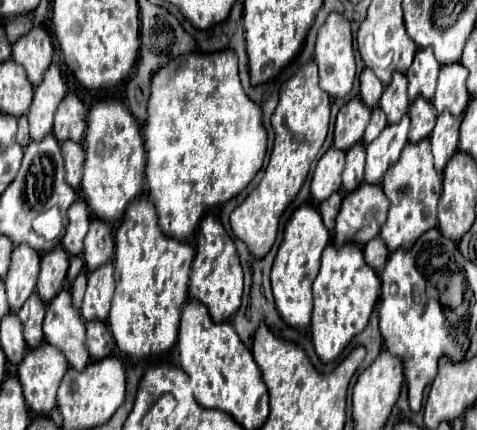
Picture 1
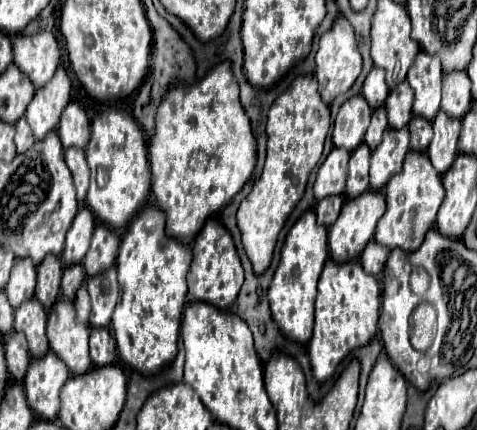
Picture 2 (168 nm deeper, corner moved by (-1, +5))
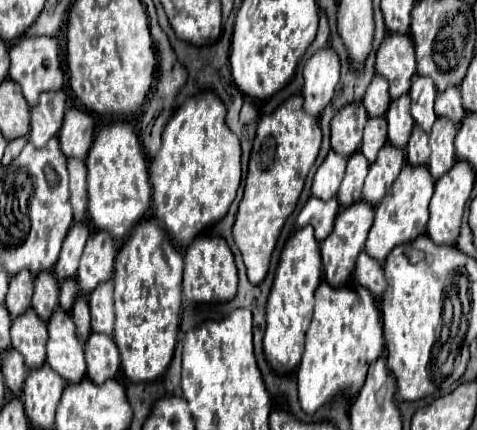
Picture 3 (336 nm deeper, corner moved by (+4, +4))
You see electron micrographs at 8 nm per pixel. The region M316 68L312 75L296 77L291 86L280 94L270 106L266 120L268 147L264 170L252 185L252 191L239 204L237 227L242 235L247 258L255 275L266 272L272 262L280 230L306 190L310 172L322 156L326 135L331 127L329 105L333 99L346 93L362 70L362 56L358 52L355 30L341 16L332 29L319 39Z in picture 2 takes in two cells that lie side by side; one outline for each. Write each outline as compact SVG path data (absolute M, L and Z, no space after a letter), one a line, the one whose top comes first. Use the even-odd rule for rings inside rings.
M340 15L332 25L332 29L325 32L319 40L320 47L315 56L316 68L313 76L316 77L318 92L323 102L330 105L335 97L346 93L353 86L362 70L363 60L358 52L359 42L355 30L344 16Z
M313 74L296 77L268 110L265 128L268 147L264 170L253 183L250 194L239 204L236 213L237 227L242 235L241 244L255 275L267 271L280 230L304 196L308 176L323 153L324 140L331 127L330 114L329 105L323 102Z

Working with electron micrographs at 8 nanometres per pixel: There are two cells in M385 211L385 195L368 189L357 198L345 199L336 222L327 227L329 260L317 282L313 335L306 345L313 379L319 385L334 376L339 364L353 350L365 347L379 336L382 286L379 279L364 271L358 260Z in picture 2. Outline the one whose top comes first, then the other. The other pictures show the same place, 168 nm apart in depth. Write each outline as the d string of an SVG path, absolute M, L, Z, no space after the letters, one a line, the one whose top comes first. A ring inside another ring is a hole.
M366 190L357 198L345 199L334 225L327 227L329 259L335 264L359 260L368 242L373 239L378 220L386 211L385 195L381 191Z
M332 259L327 260L317 282L313 335L306 345L316 383L324 385L344 358L379 336L381 291L380 280L366 273L360 261L335 264Z

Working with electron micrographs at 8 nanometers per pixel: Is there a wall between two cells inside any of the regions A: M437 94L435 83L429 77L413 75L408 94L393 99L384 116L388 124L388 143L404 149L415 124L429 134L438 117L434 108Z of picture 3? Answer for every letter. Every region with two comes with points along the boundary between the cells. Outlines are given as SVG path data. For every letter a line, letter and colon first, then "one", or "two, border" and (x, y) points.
A: two, border (408, 93), (410, 98), (409, 112), (416, 123)

